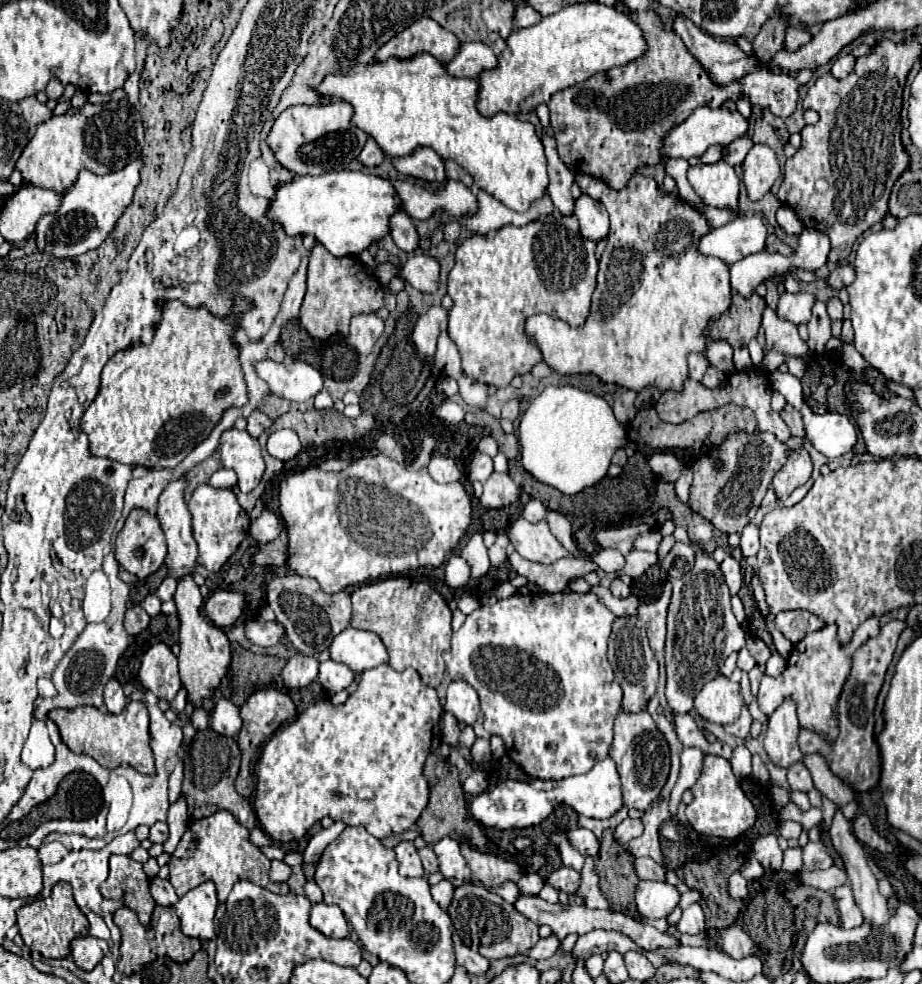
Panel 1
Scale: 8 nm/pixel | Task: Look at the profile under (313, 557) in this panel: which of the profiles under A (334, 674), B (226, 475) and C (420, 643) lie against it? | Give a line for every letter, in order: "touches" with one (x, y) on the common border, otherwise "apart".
A: apart
B: apart
C: touches (377, 580)

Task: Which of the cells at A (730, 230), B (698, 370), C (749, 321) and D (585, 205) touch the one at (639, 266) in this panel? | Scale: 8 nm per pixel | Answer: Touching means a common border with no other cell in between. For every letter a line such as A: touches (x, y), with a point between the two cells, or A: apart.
A: touches (707, 254)
B: touches (687, 360)
C: touches (721, 316)
D: touches (606, 210)

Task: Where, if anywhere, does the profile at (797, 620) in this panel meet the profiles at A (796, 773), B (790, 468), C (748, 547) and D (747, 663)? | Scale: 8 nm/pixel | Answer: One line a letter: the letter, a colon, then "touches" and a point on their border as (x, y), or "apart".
A: apart
B: apart
C: apart
D: apart

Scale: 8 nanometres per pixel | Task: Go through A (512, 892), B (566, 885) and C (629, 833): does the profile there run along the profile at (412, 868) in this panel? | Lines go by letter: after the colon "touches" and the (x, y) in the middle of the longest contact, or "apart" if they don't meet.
A: apart
B: apart
C: apart

